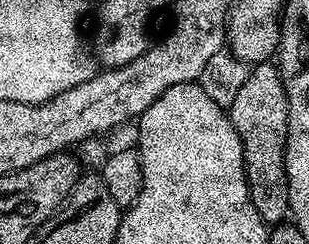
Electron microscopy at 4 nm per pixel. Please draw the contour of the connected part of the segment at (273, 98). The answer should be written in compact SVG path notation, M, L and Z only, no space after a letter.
M264 63L252 68L249 79L245 79L241 91L237 91L237 99L233 99L233 103L229 107L229 116L241 139L243 166L247 172L247 186L251 192L253 207L257 207L257 215L261 215L261 219L271 227L286 222L291 207L287 172L285 171L285 143L289 131L289 99L285 95L285 83L279 74L278 64Z

